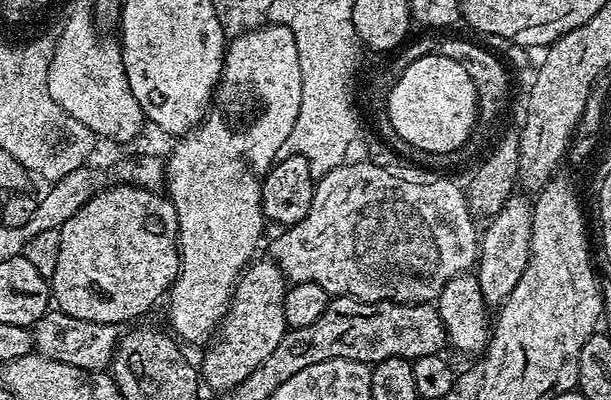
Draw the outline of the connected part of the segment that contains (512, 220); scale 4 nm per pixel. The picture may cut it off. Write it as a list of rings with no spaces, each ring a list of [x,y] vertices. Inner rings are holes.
[[[524,195],[510,196],[497,214],[491,217],[489,224],[479,236],[479,259],[475,265],[475,275],[483,290],[486,305],[497,306],[506,296],[519,286],[523,270],[527,270],[529,251],[531,250],[531,222],[533,221],[532,203]]]

